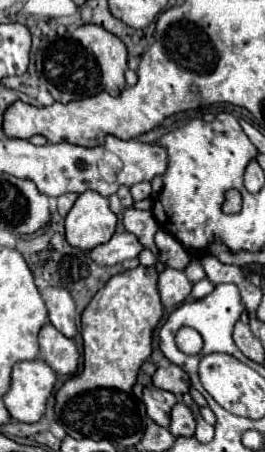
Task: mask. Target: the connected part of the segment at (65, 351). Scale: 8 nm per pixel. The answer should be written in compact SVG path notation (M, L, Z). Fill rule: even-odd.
M46 324L38 336L40 360L44 360L56 374L74 374L78 370L76 344L60 334L52 324Z

